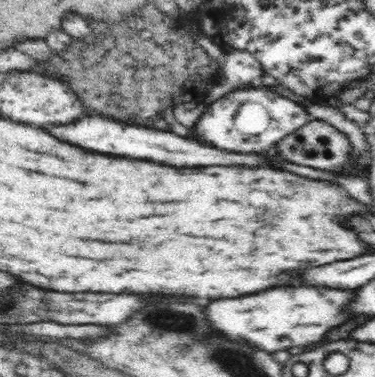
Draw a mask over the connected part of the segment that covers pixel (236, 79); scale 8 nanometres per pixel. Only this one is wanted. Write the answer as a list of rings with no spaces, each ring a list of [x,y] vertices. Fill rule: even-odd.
[[[233,50],[224,54],[223,58],[223,75],[220,76],[217,88],[205,96],[205,102],[209,104],[233,90],[243,89],[247,84],[259,83],[263,74],[266,74],[261,64],[247,51]]]

